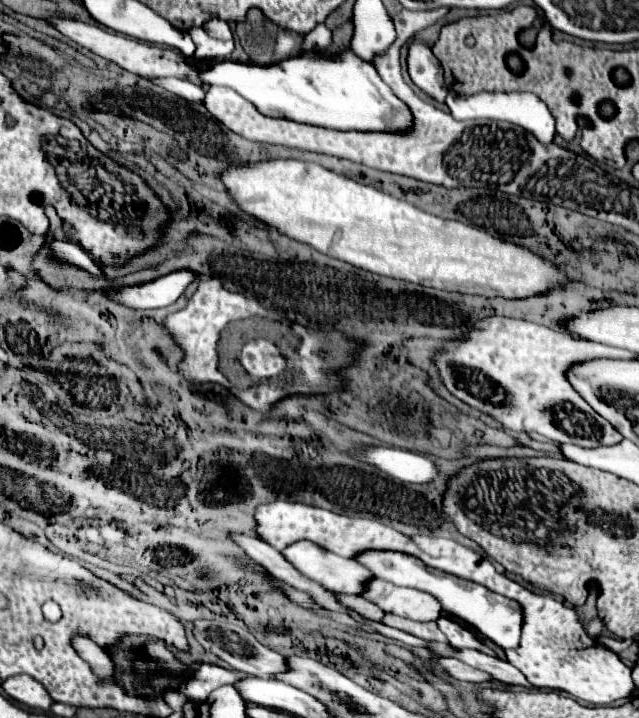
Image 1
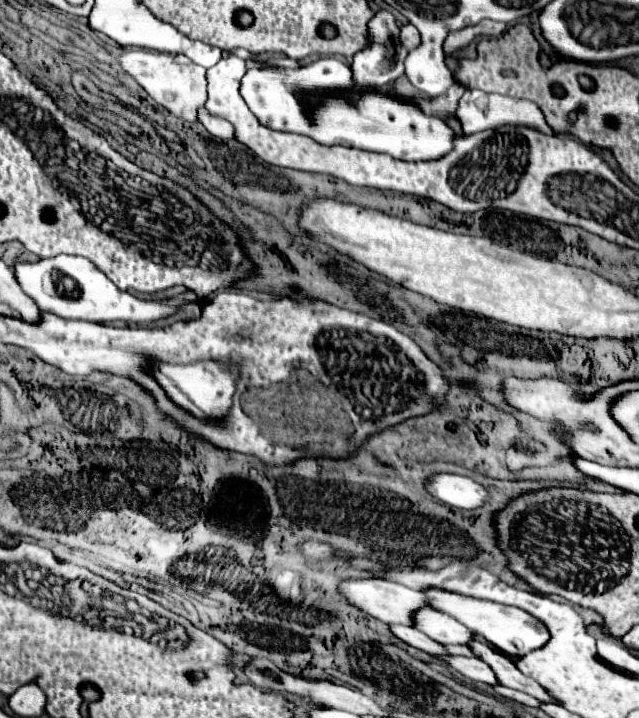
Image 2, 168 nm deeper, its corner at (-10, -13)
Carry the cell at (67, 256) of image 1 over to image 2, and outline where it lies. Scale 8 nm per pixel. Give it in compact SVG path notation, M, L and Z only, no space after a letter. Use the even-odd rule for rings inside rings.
M57 255L51 259L39 259L37 263L17 263L15 277L29 297L33 297L43 313L55 313L67 319L83 319L95 323L109 321L133 321L133 323L151 323L173 315L183 303L197 301L197 295L187 291L171 301L143 301L133 297L127 291L119 291L105 273L97 271L95 265L85 257L75 255Z

